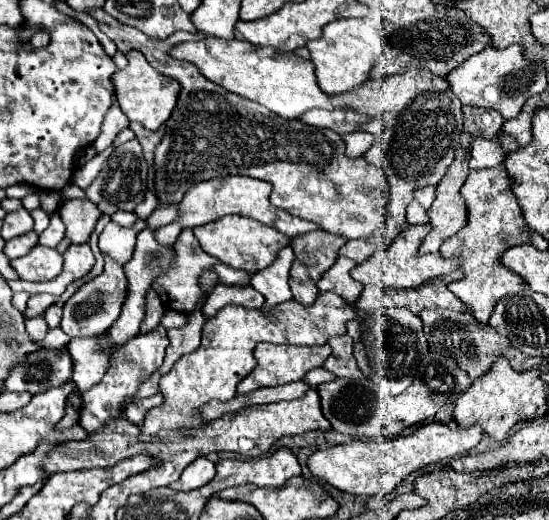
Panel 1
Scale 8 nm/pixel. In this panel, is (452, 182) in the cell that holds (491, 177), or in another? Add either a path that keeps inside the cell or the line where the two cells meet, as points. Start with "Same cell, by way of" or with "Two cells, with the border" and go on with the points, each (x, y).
Two cells, with the border (439, 253), (440, 246), (467, 224), (467, 210), (464, 199), (460, 194), (460, 188), (468, 179), (471, 169)

